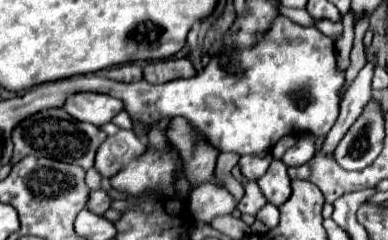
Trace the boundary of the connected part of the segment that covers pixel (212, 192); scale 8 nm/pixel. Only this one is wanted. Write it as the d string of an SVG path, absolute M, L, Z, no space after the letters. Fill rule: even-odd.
M210 182L191 191L188 205L195 222L210 223L215 216L232 213L238 203L225 188Z

